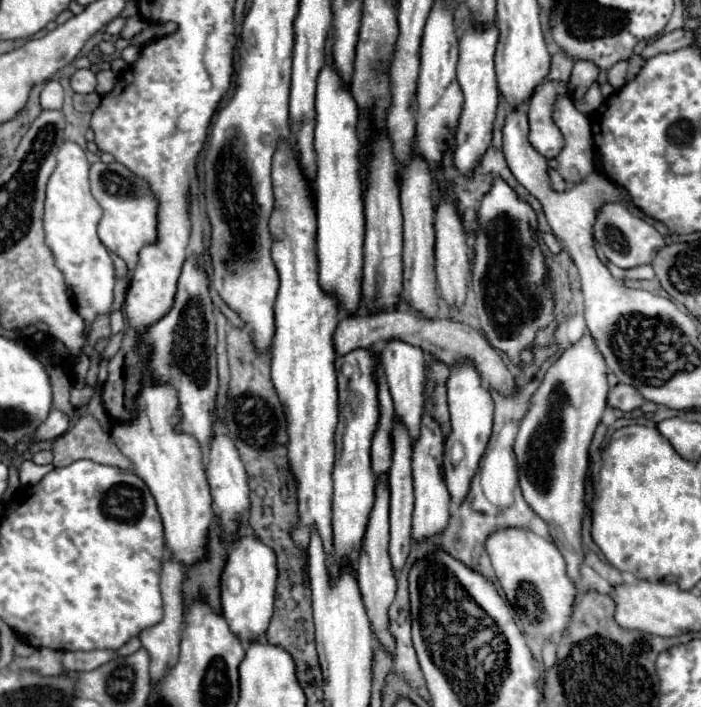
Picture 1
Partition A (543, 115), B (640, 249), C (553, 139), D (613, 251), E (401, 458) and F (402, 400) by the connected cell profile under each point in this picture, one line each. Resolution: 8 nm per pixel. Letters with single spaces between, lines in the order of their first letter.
A C
B D
E
F

